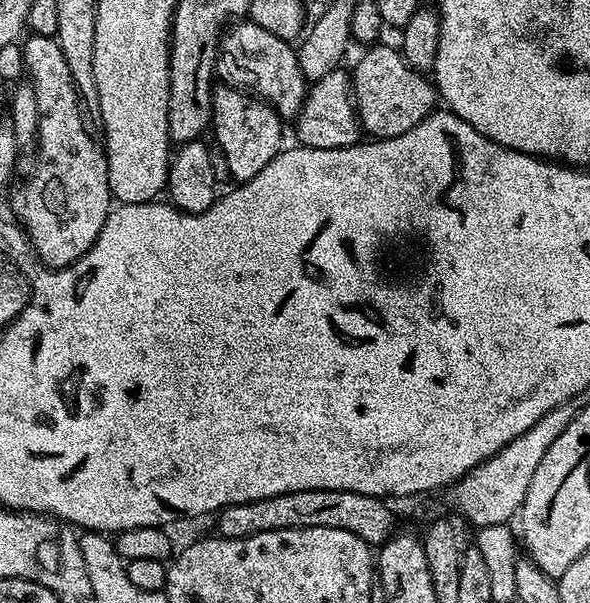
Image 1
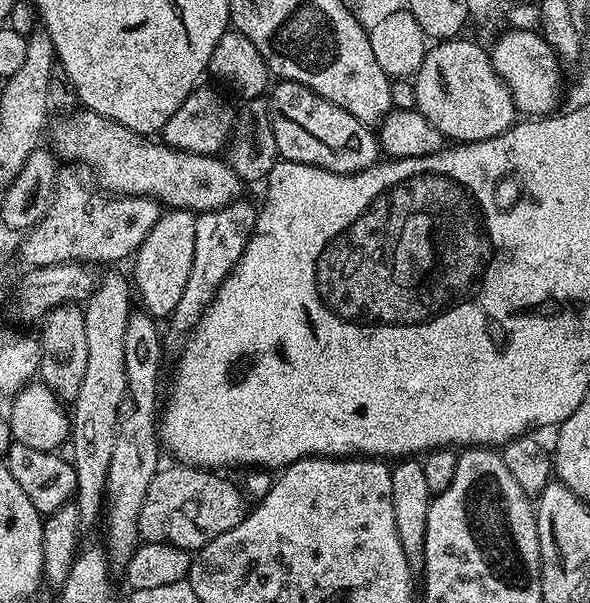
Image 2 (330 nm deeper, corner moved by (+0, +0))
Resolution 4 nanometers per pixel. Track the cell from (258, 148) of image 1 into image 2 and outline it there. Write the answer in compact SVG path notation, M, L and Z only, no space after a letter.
M241 198L232 201L225 208L219 208L217 212L202 212L197 215L194 226L194 266L190 266L190 282L186 282L186 290L182 290L182 298L178 298L178 306L174 306L167 321L170 335L184 338L196 327L216 296L216 291L234 270L238 258L242 258L256 225L257 211L255 203L252 205L247 198Z

